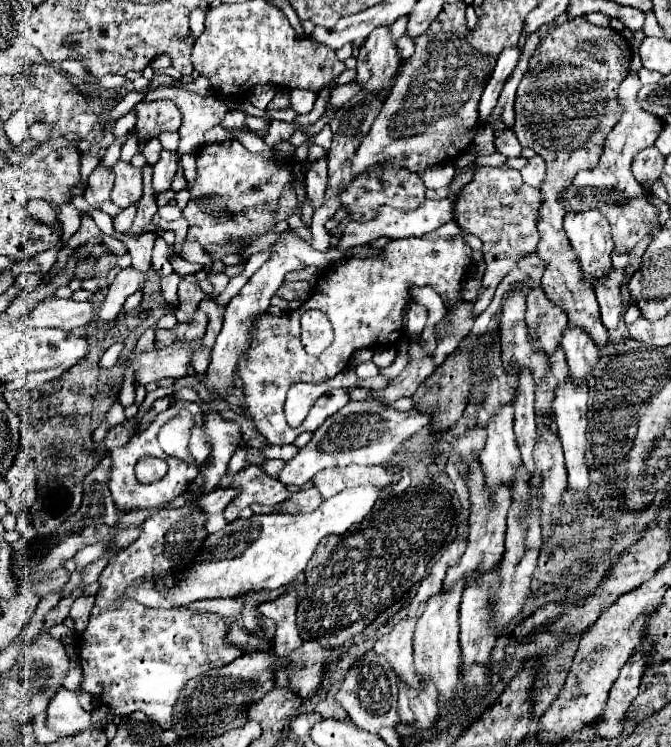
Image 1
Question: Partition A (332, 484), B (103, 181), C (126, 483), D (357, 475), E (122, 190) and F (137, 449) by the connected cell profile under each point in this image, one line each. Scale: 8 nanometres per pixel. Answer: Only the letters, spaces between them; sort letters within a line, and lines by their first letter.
A D
B
C F
E

